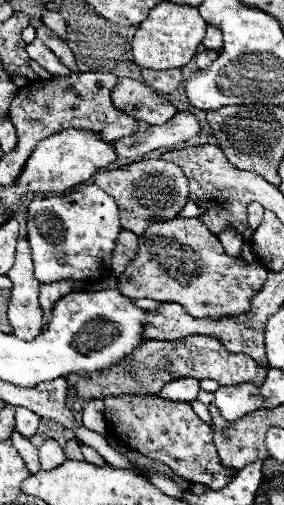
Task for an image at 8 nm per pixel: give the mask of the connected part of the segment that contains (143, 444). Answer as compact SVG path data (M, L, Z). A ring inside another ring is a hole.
M105 397L105 421L109 423L113 435L125 443L127 447L139 451L141 455L165 463L173 473L191 481L203 483L211 489L223 489L231 479L235 479L237 471L221 465L213 431L207 423L203 423L189 403L175 403L161 397Z

